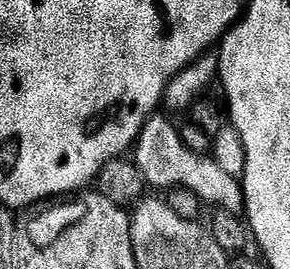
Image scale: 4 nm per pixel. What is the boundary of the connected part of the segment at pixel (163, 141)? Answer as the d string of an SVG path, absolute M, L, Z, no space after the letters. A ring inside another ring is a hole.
M153 115L143 124L143 130L133 146L133 160L137 171L143 176L144 182L155 191L187 189L204 206L212 209L224 209L234 215L243 213L243 189L233 175L221 171L211 156L202 157L189 151L181 143L181 135L177 125L166 116ZM135 153L135 154L134 154ZM163 189L163 190L159 190Z

